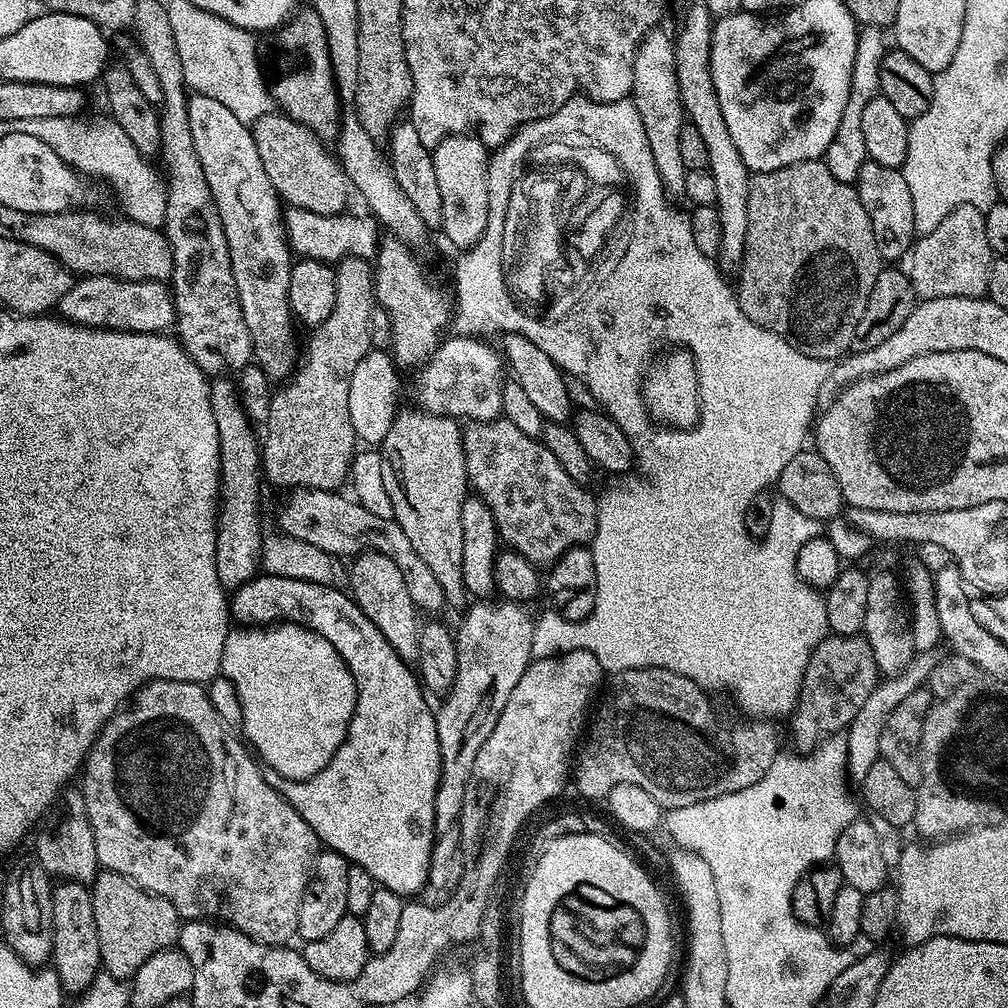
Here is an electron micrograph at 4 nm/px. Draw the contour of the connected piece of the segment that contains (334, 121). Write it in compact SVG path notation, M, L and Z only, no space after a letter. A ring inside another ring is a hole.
M311 10L297 11L287 24L275 29L272 38L276 48L264 48L259 53L259 61L275 107L291 120L306 126L321 140L335 141L342 123L342 96L334 83L332 59L328 56L328 36L324 32L322 18ZM292 67L296 67L297 72Z

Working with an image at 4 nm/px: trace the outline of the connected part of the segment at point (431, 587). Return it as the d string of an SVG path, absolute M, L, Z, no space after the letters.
M317 488L311 490L296 490L291 493L292 496L289 498L288 501L284 504L284 509L280 512L280 526L278 526L279 531L286 536L293 536L294 539L300 539L304 543L312 543L314 547L320 547L322 551L328 551L332 556L343 557L346 555L349 558L355 557L357 554L364 552L365 550L375 550L380 552L383 555L388 555L390 558L394 560L395 565L398 566L399 570L402 570L402 575L406 580L406 587L407 591L410 594L410 598L413 599L414 604L416 605L417 609L423 610L424 608L428 612L436 612L439 608L443 609L445 607L444 603L444 590L440 583L438 582L438 578L434 578L434 573L430 571L430 566L426 566L426 562L422 562L422 558L418 558L418 554L414 554L414 550L410 546L410 538L406 538L406 534L402 534L402 526L398 526L396 521L392 518L380 518L375 514L372 514L370 510L366 510L363 505L357 503L355 499L349 498L347 500L344 496L339 496L341 493L339 491L333 490L330 492L323 492L322 490L318 490Z

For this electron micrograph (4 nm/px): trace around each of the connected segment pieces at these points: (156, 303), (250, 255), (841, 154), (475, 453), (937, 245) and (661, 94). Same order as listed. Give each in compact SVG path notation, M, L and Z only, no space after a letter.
M113 276L77 279L60 299L58 312L72 324L87 328L113 328L115 332L163 333L176 322L171 287L163 280L119 280Z
M197 94L189 95L188 121L190 134L194 137L194 154L198 154L198 162L202 162L202 174L206 174L210 194L214 194L214 206L218 206L218 218L222 218L222 230L226 230L230 266L234 270L234 282L242 314L250 330L255 363L263 368L273 381L287 381L297 367L298 352L296 356L296 332L292 329L294 317L288 301L294 253L289 247L282 201L277 196L270 178L266 178L266 170L262 166L262 158L258 158L258 146L252 137L251 127L239 121L229 107L222 106L217 99Z
M864 26L859 29L856 38L854 70L850 78L850 98L846 102L846 110L842 110L842 122L838 122L838 131L834 133L834 142L830 142L830 146L824 151L822 157L830 174L834 174L834 178L838 178L838 182L843 184L855 185L858 172L862 170L862 166L869 159L866 141L862 135L862 110L866 110L870 98L874 98L880 90L880 67L886 51L884 35L886 32L882 28Z
M497 418L490 421L482 421L480 423L469 423L463 429L464 434L464 457L466 458L466 470L468 471L468 482L471 491L479 496L481 500L486 502L486 506L490 506L490 514L494 514L494 522L496 528L500 531L501 541L511 551L522 554L522 558L526 558L531 564L537 566L551 566L556 563L558 558L562 558L562 554L566 554L568 548L578 548L587 545L591 541L592 536L596 532L596 505L598 503L595 495L591 496L587 492L585 485L578 481L572 481L566 470L562 468L561 462L551 453L547 446L535 436L527 436L518 430L518 426L514 426L514 422L503 418Z
M969 204L958 206L930 234L917 239L910 253L912 285L920 300L983 297L988 290L993 259L990 242L986 242L984 212Z
M660 31L647 32L644 41L638 46L630 96L638 114L642 114L642 126L646 126L646 142L650 142L650 154L654 154L654 166L664 183L664 191L669 197L680 198L683 197L686 186L686 169L678 147L678 136L684 129L686 117L678 90L676 46L671 35L667 36Z

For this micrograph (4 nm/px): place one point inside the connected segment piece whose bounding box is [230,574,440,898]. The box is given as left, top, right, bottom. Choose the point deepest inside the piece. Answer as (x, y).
(373, 803)

